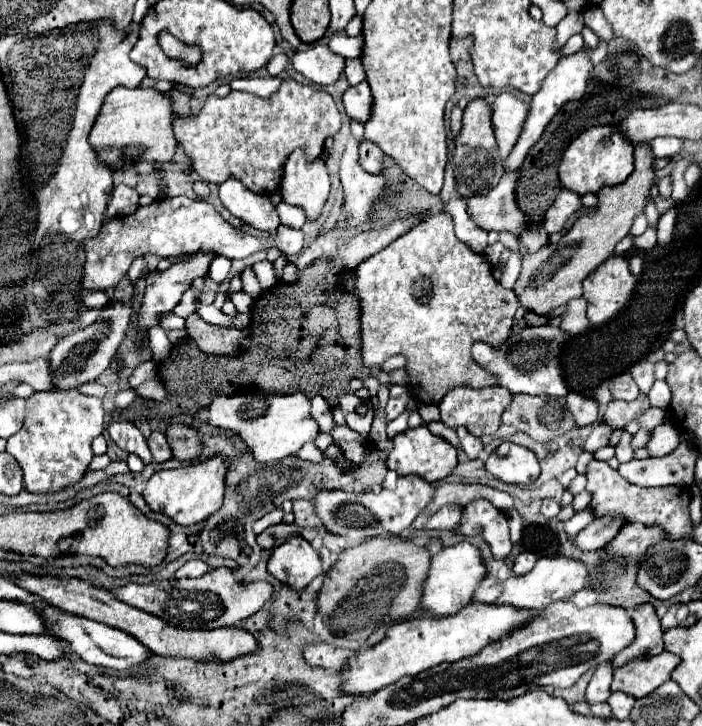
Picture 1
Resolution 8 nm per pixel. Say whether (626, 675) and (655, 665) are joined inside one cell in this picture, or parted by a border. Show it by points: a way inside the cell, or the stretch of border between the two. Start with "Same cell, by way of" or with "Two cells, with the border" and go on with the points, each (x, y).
Same cell, by way of (642, 677)

